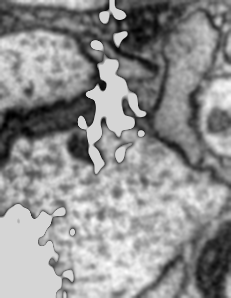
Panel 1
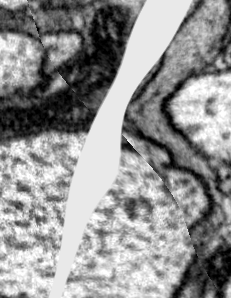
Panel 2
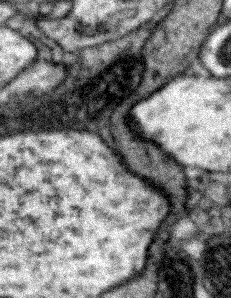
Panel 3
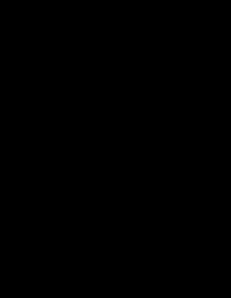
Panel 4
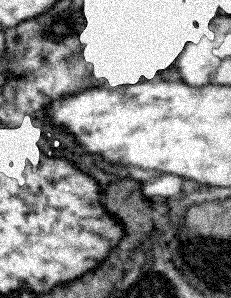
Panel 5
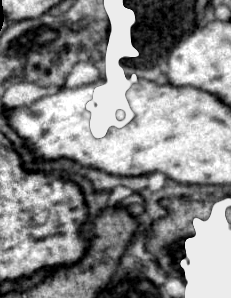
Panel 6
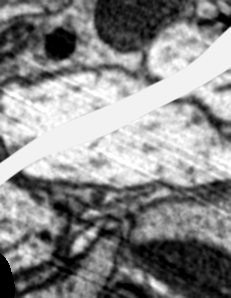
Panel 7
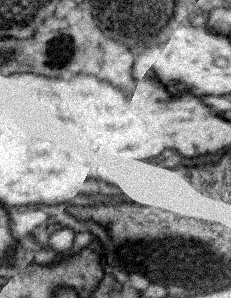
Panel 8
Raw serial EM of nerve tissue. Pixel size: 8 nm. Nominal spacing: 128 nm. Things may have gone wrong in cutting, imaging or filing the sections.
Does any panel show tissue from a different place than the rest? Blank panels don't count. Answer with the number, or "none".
none

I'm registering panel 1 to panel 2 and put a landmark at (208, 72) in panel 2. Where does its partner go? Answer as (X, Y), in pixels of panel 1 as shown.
(201, 75)

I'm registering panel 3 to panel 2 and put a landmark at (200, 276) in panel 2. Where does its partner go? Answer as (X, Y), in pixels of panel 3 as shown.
(171, 255)

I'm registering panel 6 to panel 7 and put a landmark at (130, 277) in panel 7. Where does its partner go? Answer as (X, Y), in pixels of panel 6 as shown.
(128, 275)

